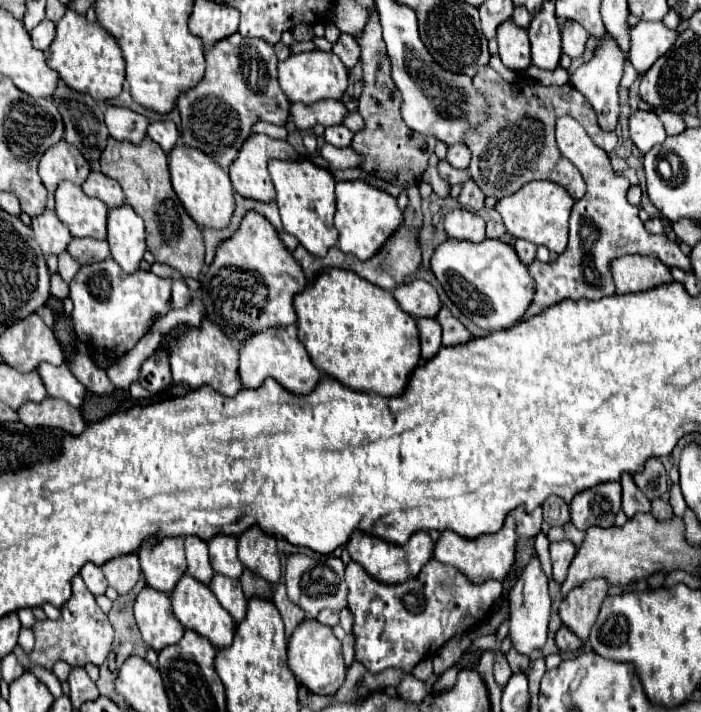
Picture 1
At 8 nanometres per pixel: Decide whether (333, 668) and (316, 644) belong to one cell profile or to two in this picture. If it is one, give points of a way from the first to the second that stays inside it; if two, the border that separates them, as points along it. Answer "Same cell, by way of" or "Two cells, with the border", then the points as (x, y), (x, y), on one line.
Same cell, by way of (336, 663)

